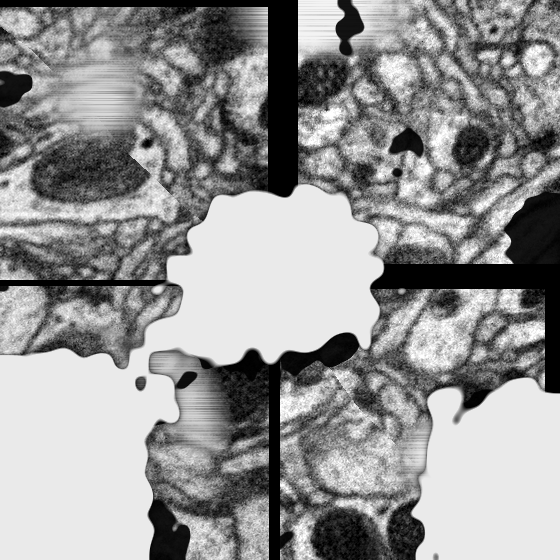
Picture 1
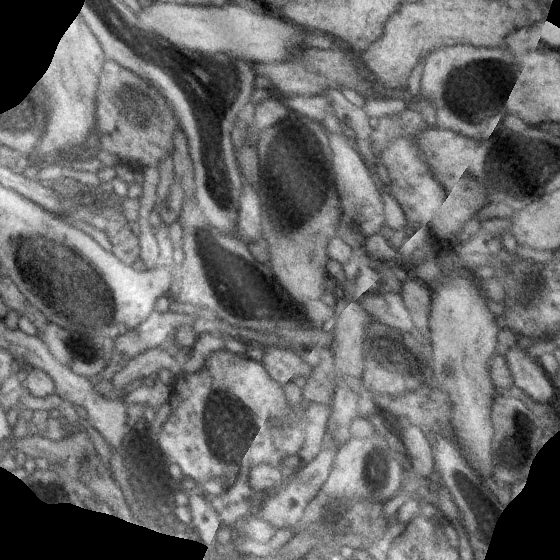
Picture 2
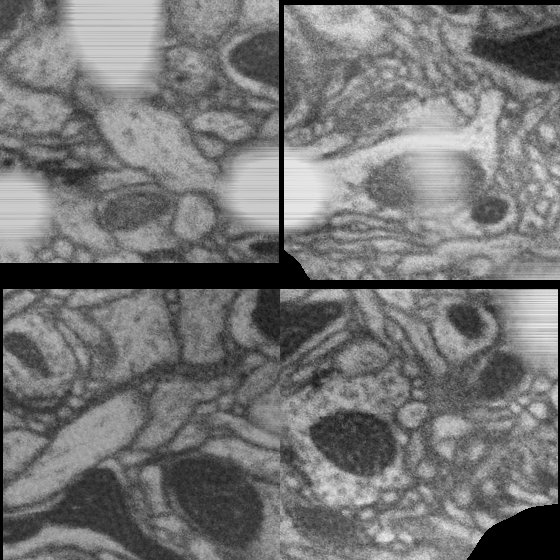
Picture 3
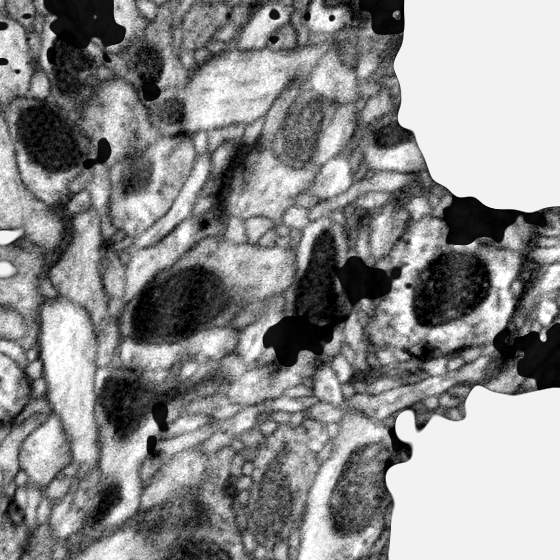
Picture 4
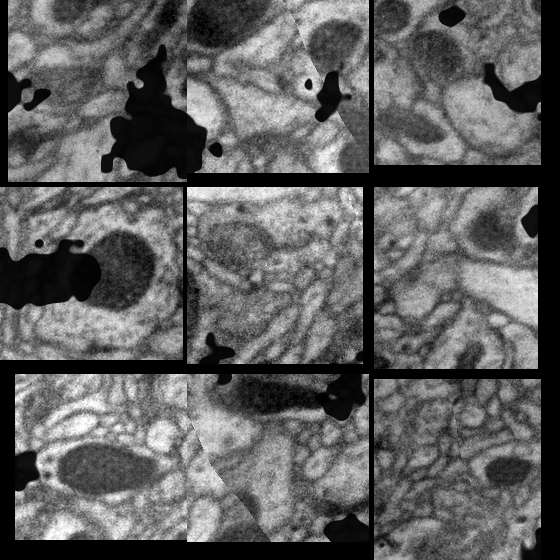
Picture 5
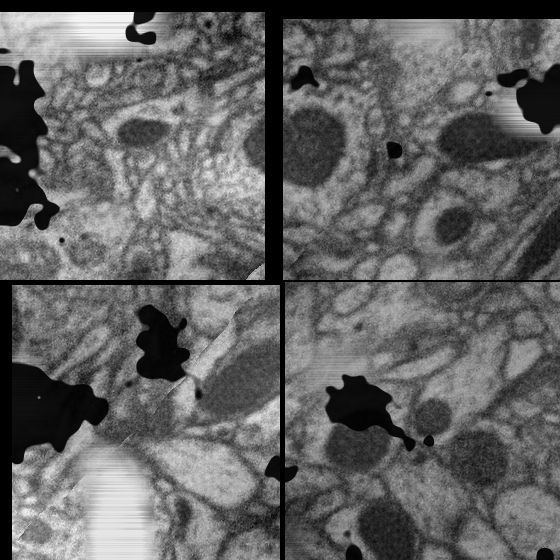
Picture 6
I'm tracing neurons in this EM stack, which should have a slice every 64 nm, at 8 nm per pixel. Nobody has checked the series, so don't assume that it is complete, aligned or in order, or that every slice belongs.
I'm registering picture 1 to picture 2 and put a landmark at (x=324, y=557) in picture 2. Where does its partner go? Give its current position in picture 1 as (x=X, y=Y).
(x=465, y=53)

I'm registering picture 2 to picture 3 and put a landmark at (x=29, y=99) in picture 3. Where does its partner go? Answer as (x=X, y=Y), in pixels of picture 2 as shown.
(x=430, y=177)

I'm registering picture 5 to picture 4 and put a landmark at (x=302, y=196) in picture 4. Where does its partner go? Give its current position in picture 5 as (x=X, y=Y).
(x=355, y=429)

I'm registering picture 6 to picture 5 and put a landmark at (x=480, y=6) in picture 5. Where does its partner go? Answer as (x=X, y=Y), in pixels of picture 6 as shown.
(x=523, y=406)

